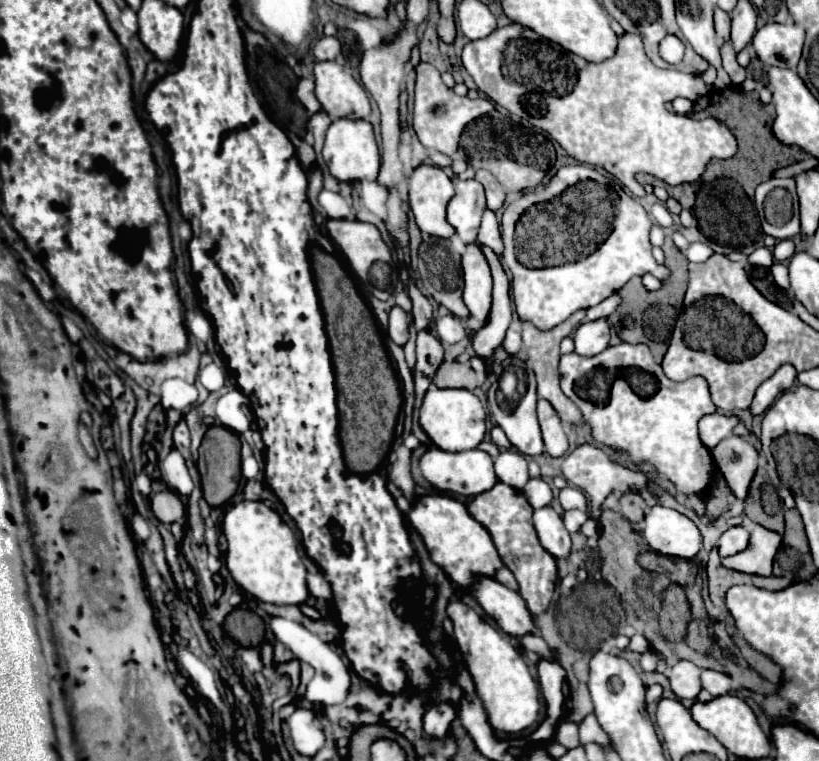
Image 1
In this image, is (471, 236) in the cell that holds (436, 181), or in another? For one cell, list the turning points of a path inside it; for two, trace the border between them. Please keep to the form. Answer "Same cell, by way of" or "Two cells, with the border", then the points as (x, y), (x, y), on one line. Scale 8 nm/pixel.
Two cells, with the border (453, 180), (454, 196), (451, 198), (451, 200), (449, 200), (446, 209), (446, 219), (447, 222), (450, 224), (450, 227), (454, 228), (454, 236)

